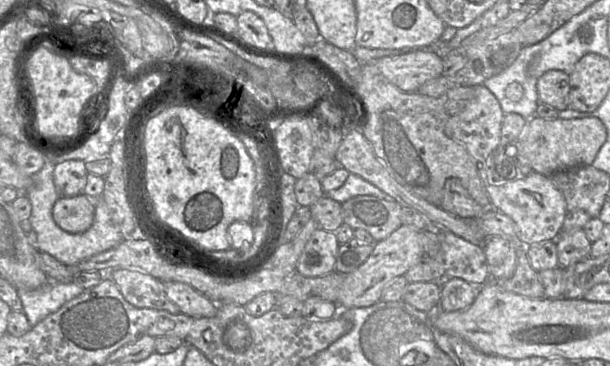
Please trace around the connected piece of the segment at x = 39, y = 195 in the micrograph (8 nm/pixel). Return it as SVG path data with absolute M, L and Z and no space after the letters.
M46 159L43 167L32 176L30 188L21 191L28 197L32 206L29 221L37 234L35 247L66 265L76 265L84 259L117 246L123 240L123 235L119 226L113 222L102 197L92 198L95 200L94 220L85 232L69 233L57 225L52 216L52 209L60 195L54 183L54 167L55 164Z

